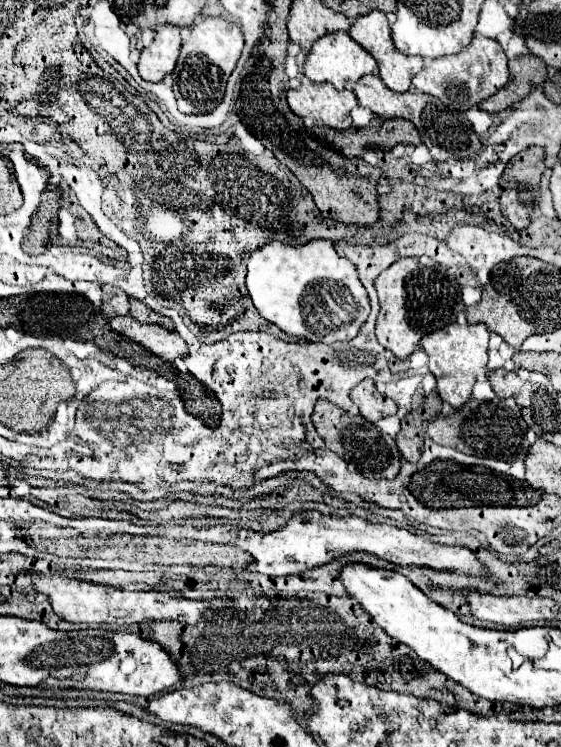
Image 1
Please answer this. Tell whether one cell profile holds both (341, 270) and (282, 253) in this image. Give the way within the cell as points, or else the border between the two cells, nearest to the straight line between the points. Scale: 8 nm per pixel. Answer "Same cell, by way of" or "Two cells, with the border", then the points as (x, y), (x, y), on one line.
Same cell, by way of (312, 272)

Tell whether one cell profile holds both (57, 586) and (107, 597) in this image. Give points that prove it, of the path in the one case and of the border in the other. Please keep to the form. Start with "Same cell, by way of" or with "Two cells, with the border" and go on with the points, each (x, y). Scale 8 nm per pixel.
Same cell, by way of (82, 597)

